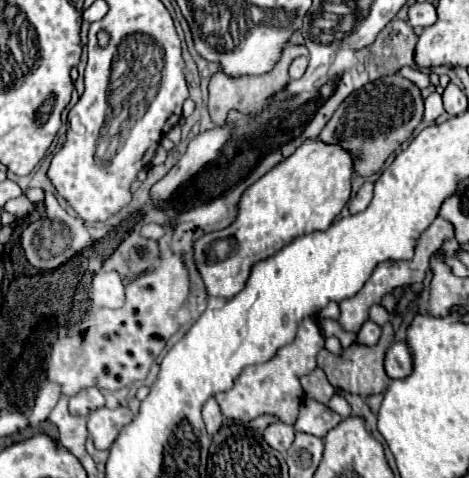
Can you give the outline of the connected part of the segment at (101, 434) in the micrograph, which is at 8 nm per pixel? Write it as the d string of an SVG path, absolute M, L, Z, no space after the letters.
M120 405L116 409L100 407L88 415L86 427L90 437L94 439L96 449L110 449L122 427L128 425L130 421L132 421L132 413L128 405Z

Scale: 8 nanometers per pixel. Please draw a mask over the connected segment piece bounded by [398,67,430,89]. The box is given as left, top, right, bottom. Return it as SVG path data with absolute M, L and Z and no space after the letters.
M402 67L400 71L398 71L402 77L406 77L406 79L410 79L416 87L420 87L420 89L424 89L428 83L430 83L430 79L428 79L428 75L426 73L422 73L420 69L412 69L412 67Z

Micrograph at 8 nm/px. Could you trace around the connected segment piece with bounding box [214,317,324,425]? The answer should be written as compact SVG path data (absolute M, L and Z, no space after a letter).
M306 317L300 323L296 339L292 343L280 347L278 353L266 363L244 367L230 391L214 395L222 409L222 415L230 419L244 419L244 421L256 419L260 415L274 415L282 423L294 425L300 403L302 403L302 395L304 395L300 387L300 377L316 369L316 355L320 353L322 347L324 347L324 337L318 323Z

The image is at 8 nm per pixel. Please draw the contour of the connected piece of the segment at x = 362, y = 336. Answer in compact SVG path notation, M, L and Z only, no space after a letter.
M366 321L364 325L362 325L362 329L358 331L358 343L362 343L362 345L374 345L378 339L380 339L380 325L376 325L374 321Z

